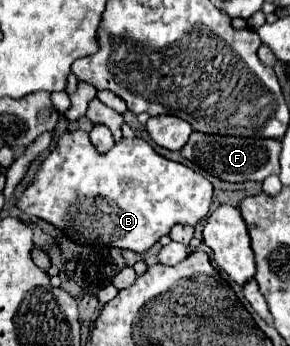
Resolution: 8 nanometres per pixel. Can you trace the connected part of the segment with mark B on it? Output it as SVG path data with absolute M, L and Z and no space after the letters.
M67 132L59 138L55 150L43 160L33 184L17 200L17 206L31 216L39 216L61 228L73 242L103 244L129 248L135 252L149 250L161 236L169 234L175 224L195 226L209 212L213 184L199 172L159 156L143 138L123 138L107 154L95 154L87 132Z

